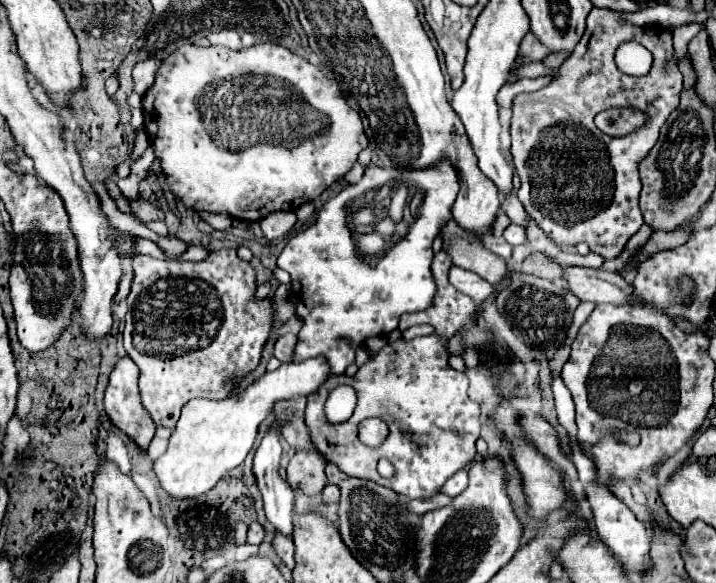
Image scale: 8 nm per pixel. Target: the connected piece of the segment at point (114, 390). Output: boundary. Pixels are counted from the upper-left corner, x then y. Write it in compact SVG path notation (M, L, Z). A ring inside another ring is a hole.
M128 356L120 358L114 372L111 372L109 376L108 388L106 388L106 396L104 396L104 406L106 406L106 412L112 420L112 424L118 426L124 434L128 434L142 450L146 450L150 440L154 438L156 424L150 418L150 414L146 412L146 408L142 408L142 400L138 396L138 368Z

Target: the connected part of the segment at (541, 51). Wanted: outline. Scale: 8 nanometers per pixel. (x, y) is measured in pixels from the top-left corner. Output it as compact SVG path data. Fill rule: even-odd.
M528 32L520 44L520 56L522 56L522 62L524 64L530 64L530 62L542 62L548 54L552 54L544 44L538 44L538 38Z

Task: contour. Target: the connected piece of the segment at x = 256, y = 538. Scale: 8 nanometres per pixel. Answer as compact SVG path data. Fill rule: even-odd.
M252 522L248 528L248 544L260 544L264 540L264 528L260 522Z

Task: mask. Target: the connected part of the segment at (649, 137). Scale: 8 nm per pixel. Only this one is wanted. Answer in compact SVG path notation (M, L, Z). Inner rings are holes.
M594 8L590 14L588 14L588 26L586 26L586 32L582 36L582 40L578 42L578 46L574 48L572 56L558 68L558 74L554 76L554 80L546 86L546 88L540 88L532 94L518 94L514 98L514 116L512 116L512 156L514 156L514 166L518 170L518 176L522 180L522 186L520 190L516 192L516 196L520 198L520 202L524 204L524 208L528 210L528 214L534 218L534 222L562 248L562 250L568 250L568 248L574 248L576 244L580 242L586 242L590 246L592 252L600 254L604 260L612 260L616 256L622 254L626 242L630 240L630 236L634 236L640 226L644 224L644 218L642 218L642 212L638 208L638 198L640 198L640 190L642 190L642 184L638 182L638 164L648 156L650 148L656 144L658 140L658 132L662 128L662 124L666 122L666 118L670 116L670 112L674 108L678 108L678 100L680 100L680 90L682 90L682 74L678 70L678 66L672 62L672 56L674 56L674 46L672 46L672 36L668 30L664 28L642 28L642 26L634 26L630 22L624 22L620 20L618 12L612 12L612 10L606 10L606 8ZM628 40L634 40L634 42L640 42L644 48L652 50L652 56L654 56L654 62L652 62L652 70L646 74L646 76L628 76L628 74L622 74L618 68L616 68L616 62L614 62L614 52L616 48L622 44L622 42L628 42ZM608 108L636 108L640 112L644 112L646 116L650 116L650 120L642 126L642 128L636 128L634 132L622 136L622 138L612 138L604 132L600 132L596 126L594 126L594 116L602 110L608 110Z

